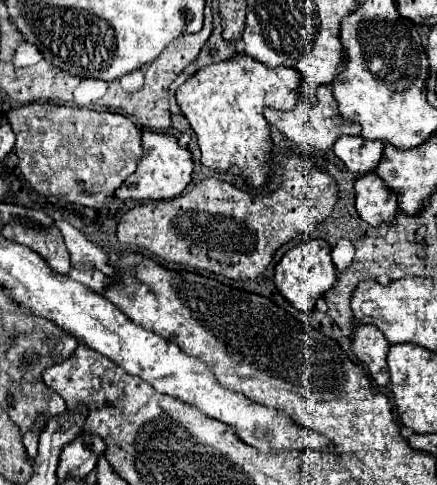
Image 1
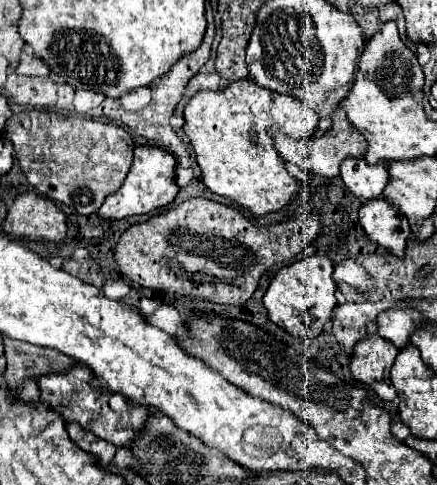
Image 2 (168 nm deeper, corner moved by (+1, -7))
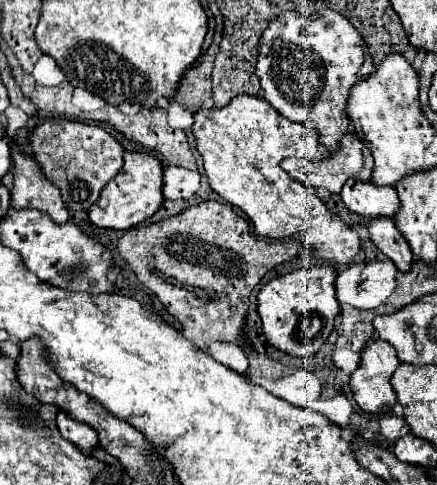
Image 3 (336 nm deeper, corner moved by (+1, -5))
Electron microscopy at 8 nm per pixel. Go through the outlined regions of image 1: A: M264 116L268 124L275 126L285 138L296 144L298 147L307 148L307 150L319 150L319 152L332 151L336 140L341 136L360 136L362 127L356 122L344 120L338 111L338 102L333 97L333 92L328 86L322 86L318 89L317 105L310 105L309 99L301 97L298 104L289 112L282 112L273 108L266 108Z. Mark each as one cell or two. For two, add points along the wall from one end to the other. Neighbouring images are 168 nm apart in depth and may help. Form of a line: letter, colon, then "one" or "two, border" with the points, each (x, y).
A: one

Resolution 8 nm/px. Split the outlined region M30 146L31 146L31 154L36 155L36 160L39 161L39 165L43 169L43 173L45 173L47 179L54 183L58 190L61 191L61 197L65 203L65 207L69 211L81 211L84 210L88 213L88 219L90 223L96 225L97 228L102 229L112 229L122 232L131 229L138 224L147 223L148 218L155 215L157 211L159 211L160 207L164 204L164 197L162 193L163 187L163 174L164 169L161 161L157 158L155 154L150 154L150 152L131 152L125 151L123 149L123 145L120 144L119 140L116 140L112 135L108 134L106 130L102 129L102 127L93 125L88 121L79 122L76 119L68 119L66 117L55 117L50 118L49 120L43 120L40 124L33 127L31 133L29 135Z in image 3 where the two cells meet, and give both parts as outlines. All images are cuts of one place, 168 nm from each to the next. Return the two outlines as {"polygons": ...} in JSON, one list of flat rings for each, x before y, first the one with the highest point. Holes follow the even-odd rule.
{"polygons":[[[66,117,43,120,33,127,29,140,32,149,31,154,36,155,36,160,39,161,47,179,61,191,61,197,69,211,89,211,90,206,98,201,104,186,109,183,112,177,117,177,118,172,122,169,122,154,125,153,125,150,120,144,121,142,108,134,102,127,93,125,88,121,79,122,76,119]],[[125,151,122,154,122,169,104,186,98,201,90,206,88,219,97,228,122,232,138,224,147,223,164,204,162,193,164,169,161,161,150,152]]]}

